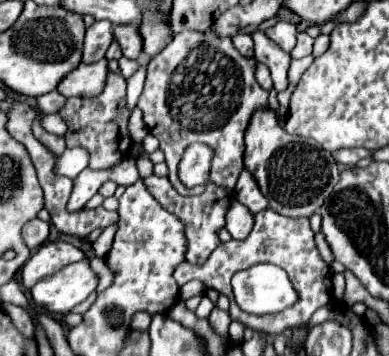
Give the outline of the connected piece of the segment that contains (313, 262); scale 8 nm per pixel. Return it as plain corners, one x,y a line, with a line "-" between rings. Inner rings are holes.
266,208
266,210
262,210
262,212
258,212
254,216
254,228
252,228
252,232
250,232
250,236
246,240
220,242
218,248
212,252
212,256
202,266
194,266
194,264
184,262
174,272
174,280
178,282
178,286
190,282
192,278
200,280
206,288
212,288
212,290
218,290
218,292
226,294
230,298
230,304
232,304
230,316
234,320
240,320
244,326
252,326
252,330
264,330
266,334
272,334
272,336
280,334
284,328
306,324
310,320
310,316
320,306
326,306
326,304
332,302
332,272
330,272
328,264
320,258
320,254
316,250
310,220
308,218
280,216
270,208
-
260,262
272,262
276,266
282,266
288,272
288,278
294,284
294,290
298,292
296,304
288,306
286,310
282,310
278,314
270,314
270,316
246,314
236,304
232,286
230,286
230,278
238,270
250,268
252,264
260,264

